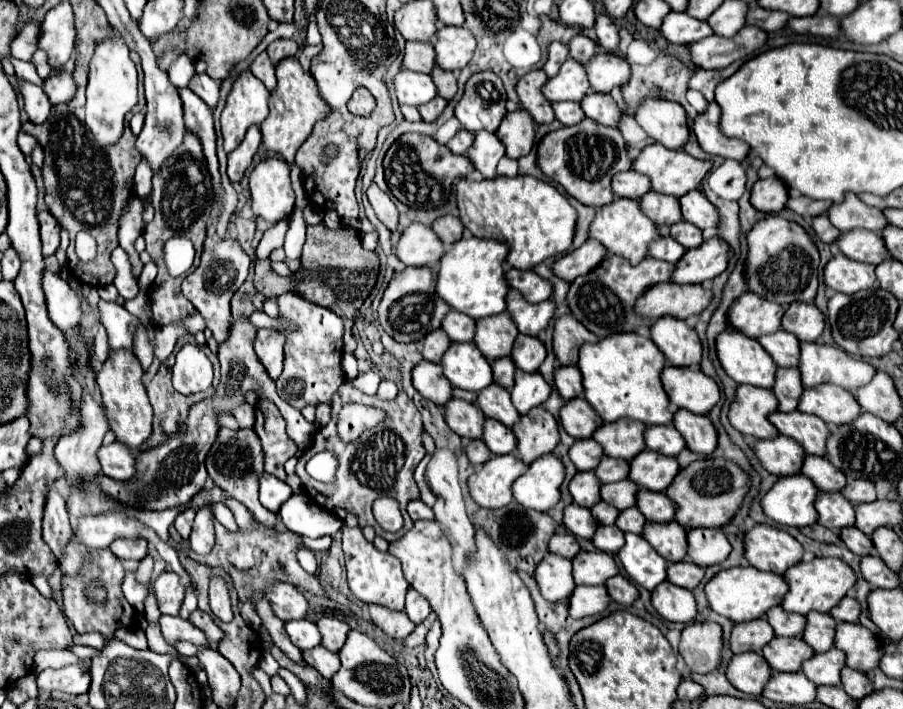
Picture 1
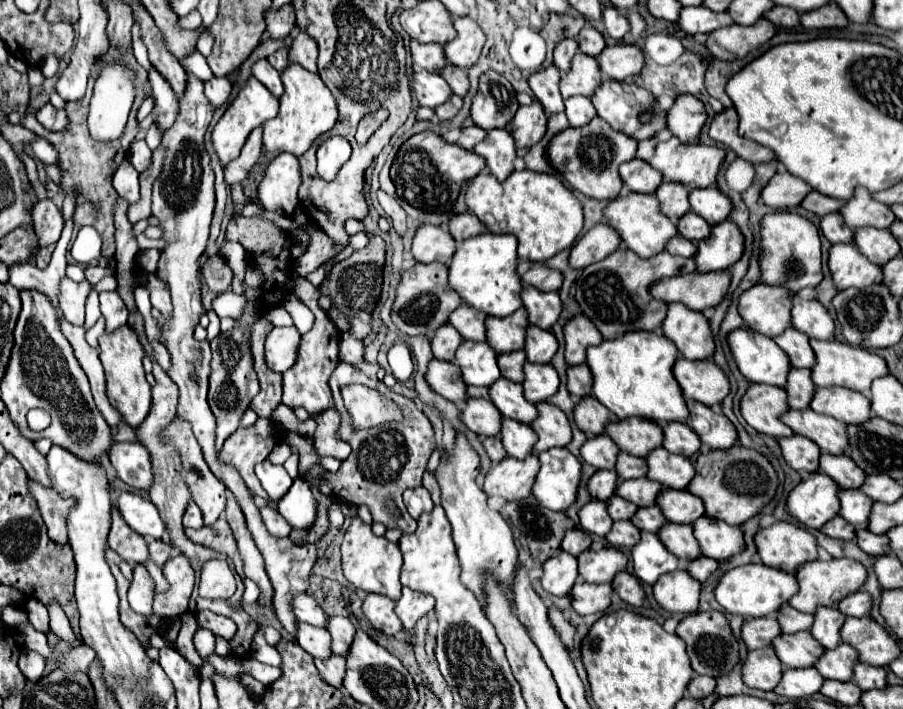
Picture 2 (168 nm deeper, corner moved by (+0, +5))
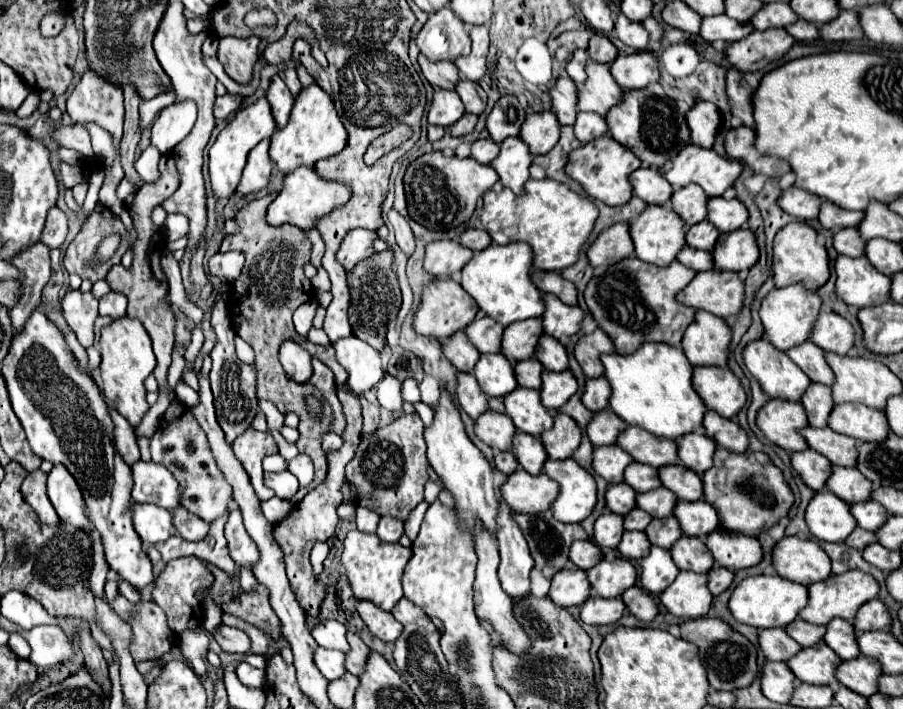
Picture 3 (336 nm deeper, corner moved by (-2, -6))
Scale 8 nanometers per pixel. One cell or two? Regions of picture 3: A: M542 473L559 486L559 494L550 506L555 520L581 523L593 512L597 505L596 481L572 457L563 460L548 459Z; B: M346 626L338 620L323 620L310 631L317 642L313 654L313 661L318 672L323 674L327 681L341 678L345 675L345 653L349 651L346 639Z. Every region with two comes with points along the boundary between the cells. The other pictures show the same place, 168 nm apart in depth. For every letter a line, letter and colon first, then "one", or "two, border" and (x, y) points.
A: one
B: two, border (318, 645), (339, 649), (344, 653)

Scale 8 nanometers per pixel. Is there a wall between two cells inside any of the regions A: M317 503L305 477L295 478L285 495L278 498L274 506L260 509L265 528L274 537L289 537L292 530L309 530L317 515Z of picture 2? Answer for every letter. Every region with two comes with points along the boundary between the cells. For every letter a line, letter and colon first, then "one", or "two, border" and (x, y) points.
A: two, border (274, 506), (284, 518), (292, 529)

